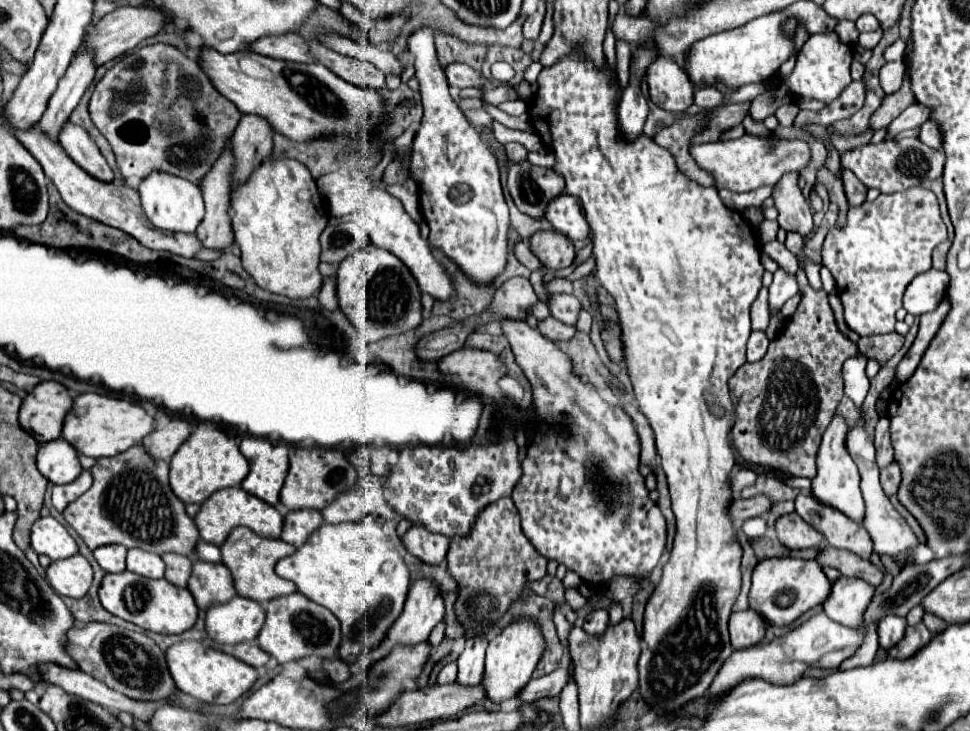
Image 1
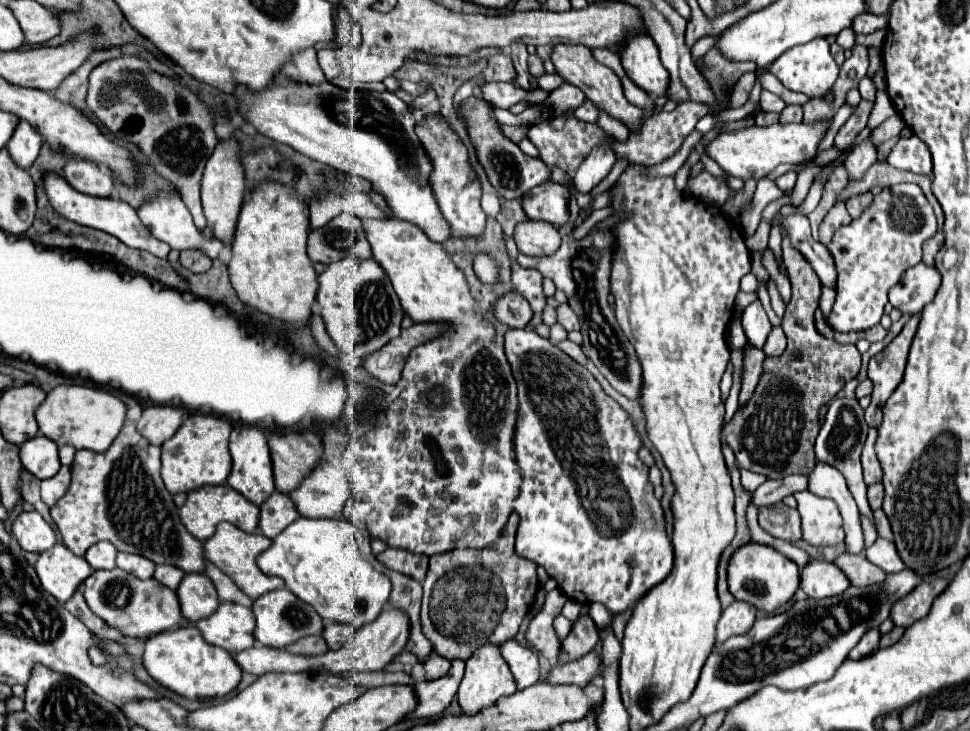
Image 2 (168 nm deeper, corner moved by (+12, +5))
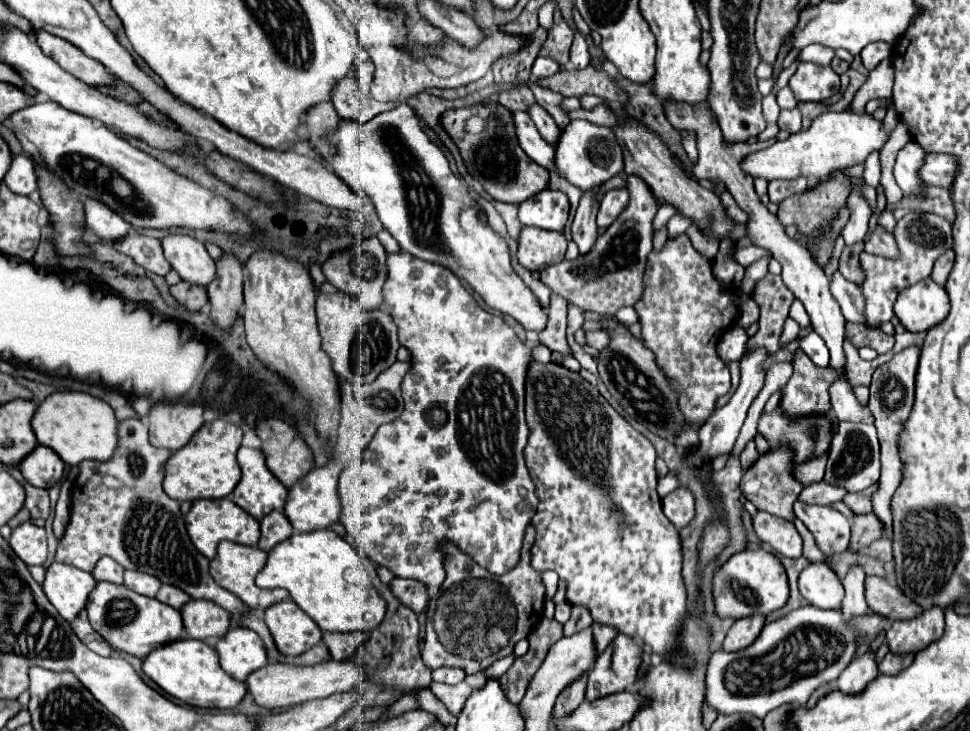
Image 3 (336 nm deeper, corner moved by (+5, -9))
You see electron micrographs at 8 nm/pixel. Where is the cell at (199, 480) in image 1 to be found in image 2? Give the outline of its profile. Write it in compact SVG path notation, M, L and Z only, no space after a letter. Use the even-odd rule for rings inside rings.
M193 412L185 418L181 428L165 440L161 446L161 478L171 494L177 492L191 492L195 488L207 484L223 484L231 472L231 454L229 454L229 434L231 422L213 416L213 414L199 414Z

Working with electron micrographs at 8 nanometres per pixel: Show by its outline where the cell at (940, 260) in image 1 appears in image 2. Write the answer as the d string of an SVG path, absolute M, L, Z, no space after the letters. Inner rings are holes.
M937 232L923 244L923 262L935 266L935 254L943 248L943 232Z

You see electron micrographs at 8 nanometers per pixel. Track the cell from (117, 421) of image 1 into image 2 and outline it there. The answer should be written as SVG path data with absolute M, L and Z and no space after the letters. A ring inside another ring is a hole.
M61 384L55 386L51 392L47 392L43 404L35 412L35 418L39 424L39 432L51 438L57 446L69 444L77 450L87 448L87 450L103 452L111 446L111 442L119 434L125 422L125 412L127 406L117 396L105 390L77 386L77 384Z

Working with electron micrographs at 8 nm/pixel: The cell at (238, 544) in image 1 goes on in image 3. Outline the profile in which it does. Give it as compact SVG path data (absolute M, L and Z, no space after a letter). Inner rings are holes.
M222 540L218 544L218 554L210 560L210 574L214 578L216 584L220 584L222 588L226 588L228 592L232 592L234 596L238 596L246 606L254 608L254 610L266 610L272 604L278 604L280 600L286 600L290 594L284 588L274 588L274 590L262 590L256 586L256 574L264 568L268 554L256 546L244 546L244 544L236 544L236 542L228 542Z

